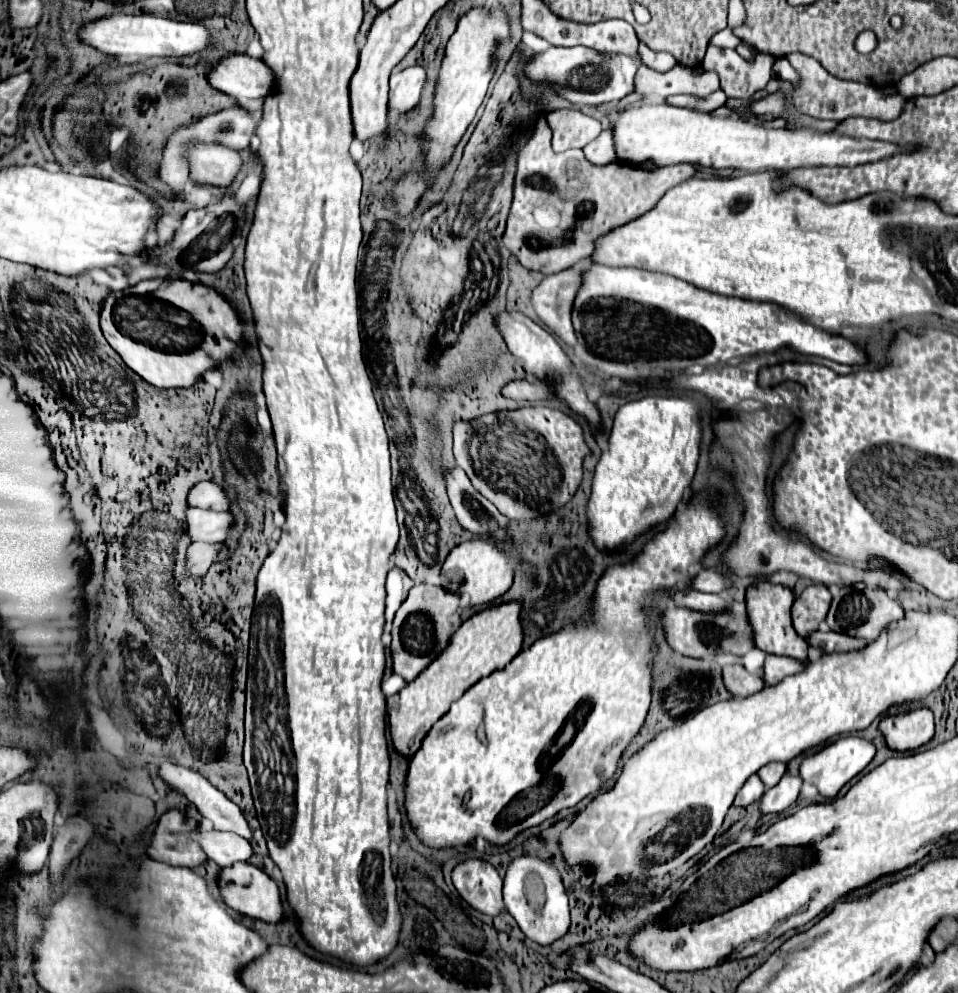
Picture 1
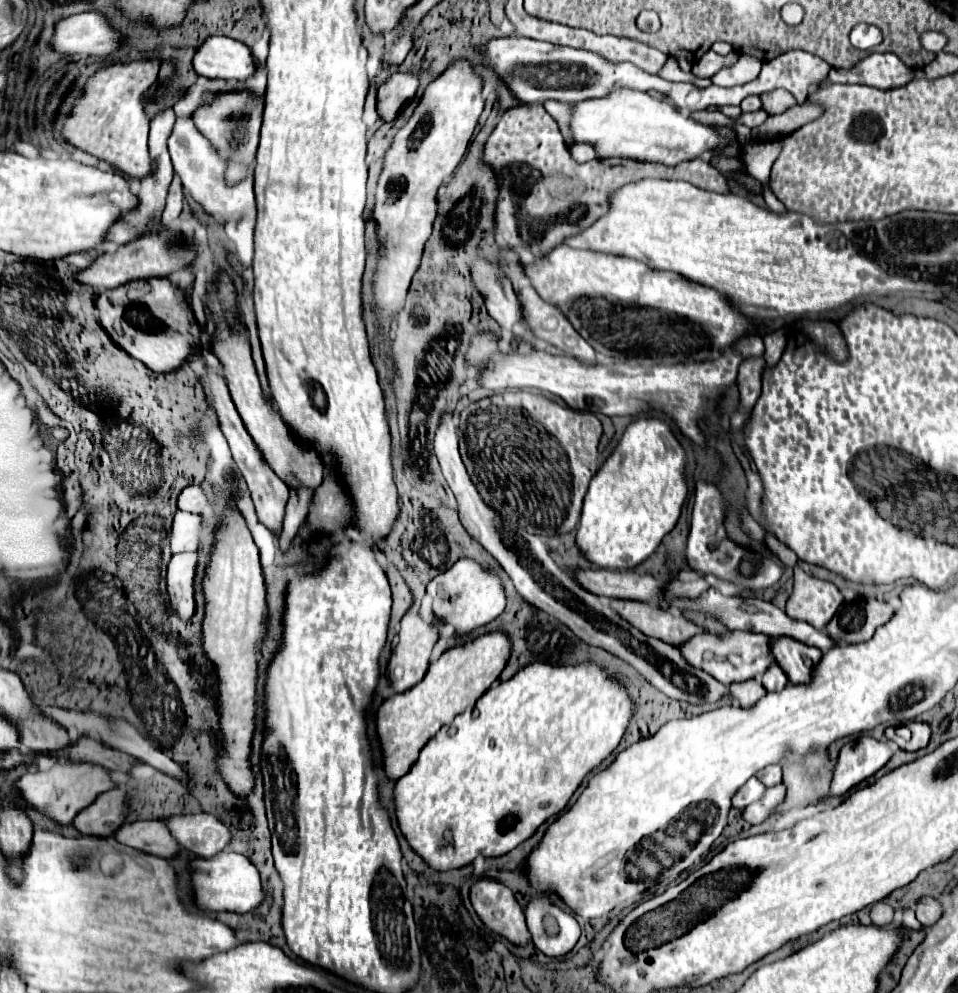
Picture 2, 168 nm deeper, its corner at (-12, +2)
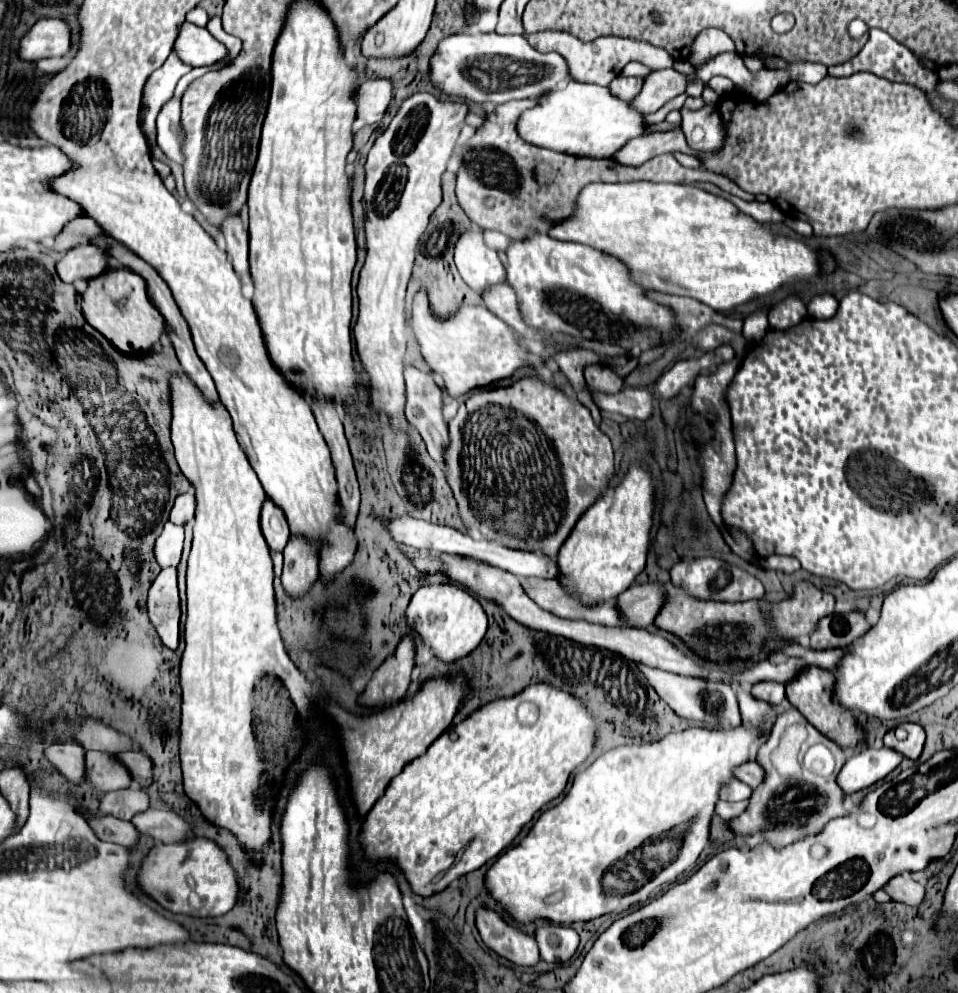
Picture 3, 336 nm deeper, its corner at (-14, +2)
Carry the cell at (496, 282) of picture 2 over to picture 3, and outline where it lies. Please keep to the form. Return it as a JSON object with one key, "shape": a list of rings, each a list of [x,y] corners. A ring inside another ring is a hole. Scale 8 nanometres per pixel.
{"shape":[[[470,228],[458,236],[454,262],[460,276],[474,292],[482,292],[492,284],[504,282],[504,266],[498,252],[484,244],[480,228]]]}

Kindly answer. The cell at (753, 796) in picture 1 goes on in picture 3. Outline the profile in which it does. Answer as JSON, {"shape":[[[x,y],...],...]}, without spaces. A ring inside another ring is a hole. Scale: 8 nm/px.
{"shape":[[[732,778],[728,780],[722,788],[720,788],[720,798],[728,800],[728,802],[738,802],[738,800],[748,800],[748,796],[752,794],[752,788],[748,788],[746,784],[742,784],[740,780]]]}

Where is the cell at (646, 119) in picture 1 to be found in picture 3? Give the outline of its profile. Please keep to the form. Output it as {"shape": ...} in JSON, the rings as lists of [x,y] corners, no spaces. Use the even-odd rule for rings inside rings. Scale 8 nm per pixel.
{"shape":[[[570,80],[566,86],[556,86],[540,96],[534,108],[524,110],[516,122],[516,130],[522,140],[540,148],[574,156],[610,158],[628,140],[644,136],[646,126],[644,116],[630,108],[628,102],[614,98],[608,88]]]}

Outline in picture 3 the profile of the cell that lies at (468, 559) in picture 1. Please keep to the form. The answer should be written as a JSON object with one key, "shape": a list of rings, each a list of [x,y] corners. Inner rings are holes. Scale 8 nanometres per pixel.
{"shape":[[[450,582],[422,586],[406,608],[406,624],[430,646],[438,660],[450,664],[468,656],[480,644],[488,628],[488,618],[476,596]]]}

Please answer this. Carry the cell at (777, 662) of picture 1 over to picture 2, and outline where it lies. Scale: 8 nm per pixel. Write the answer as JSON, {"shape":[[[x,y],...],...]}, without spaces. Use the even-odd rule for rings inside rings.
{"shape":[[[772,662],[772,666],[764,672],[762,676],[762,684],[768,692],[776,692],[776,690],[782,690],[786,684],[788,684],[788,676],[786,672],[780,668],[778,662]]]}

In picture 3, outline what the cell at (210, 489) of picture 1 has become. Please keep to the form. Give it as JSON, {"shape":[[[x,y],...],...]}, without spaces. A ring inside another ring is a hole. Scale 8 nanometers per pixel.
{"shape":[[[180,494],[172,506],[170,522],[172,524],[188,524],[194,518],[194,494]]]}

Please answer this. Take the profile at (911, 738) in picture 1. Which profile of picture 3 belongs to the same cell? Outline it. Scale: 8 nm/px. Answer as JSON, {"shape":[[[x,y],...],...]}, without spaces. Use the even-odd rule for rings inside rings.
{"shape":[[[902,724],[902,728],[908,732],[906,740],[898,740],[894,736],[894,730],[888,730],[884,736],[884,744],[896,752],[900,752],[902,756],[910,758],[910,760],[918,760],[922,746],[924,746],[924,728],[918,724]]]}

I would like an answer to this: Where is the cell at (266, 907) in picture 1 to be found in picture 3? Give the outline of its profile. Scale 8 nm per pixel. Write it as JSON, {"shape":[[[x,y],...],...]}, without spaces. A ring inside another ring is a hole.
{"shape":[[[190,838],[186,842],[174,844],[156,844],[142,860],[136,882],[138,888],[154,902],[158,902],[164,910],[170,910],[174,914],[196,914],[200,918],[226,914],[236,904],[238,896],[238,882],[232,866],[226,860],[226,854],[212,840],[206,838]],[[192,892],[202,900],[202,908],[198,912],[192,910],[188,904]]]}

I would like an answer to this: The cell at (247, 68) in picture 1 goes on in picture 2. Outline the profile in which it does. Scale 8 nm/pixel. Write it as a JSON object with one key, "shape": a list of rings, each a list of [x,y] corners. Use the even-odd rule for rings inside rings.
{"shape":[[[212,36],[198,48],[194,70],[206,78],[244,82],[256,74],[256,60],[246,44],[228,36]]]}

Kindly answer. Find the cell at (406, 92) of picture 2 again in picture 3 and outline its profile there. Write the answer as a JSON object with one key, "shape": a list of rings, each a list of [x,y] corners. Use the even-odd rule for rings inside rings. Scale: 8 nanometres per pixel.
{"shape":[[[366,80],[354,92],[356,100],[356,122],[362,124],[376,124],[380,122],[382,114],[388,108],[392,98],[392,84],[390,80]]]}

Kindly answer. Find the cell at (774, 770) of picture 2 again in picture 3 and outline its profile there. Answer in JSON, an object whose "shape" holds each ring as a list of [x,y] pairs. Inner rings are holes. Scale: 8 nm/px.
{"shape":[[[744,762],[742,766],[734,768],[732,774],[734,774],[734,778],[738,778],[744,784],[748,784],[750,788],[756,788],[764,780],[764,770],[756,762]]]}

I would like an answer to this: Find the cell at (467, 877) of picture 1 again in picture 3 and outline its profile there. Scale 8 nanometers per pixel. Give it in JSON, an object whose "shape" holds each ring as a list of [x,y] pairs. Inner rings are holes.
{"shape":[[[478,910],[476,928],[482,942],[498,956],[514,962],[516,966],[536,966],[540,960],[538,944],[532,936],[506,924],[492,910]]]}

